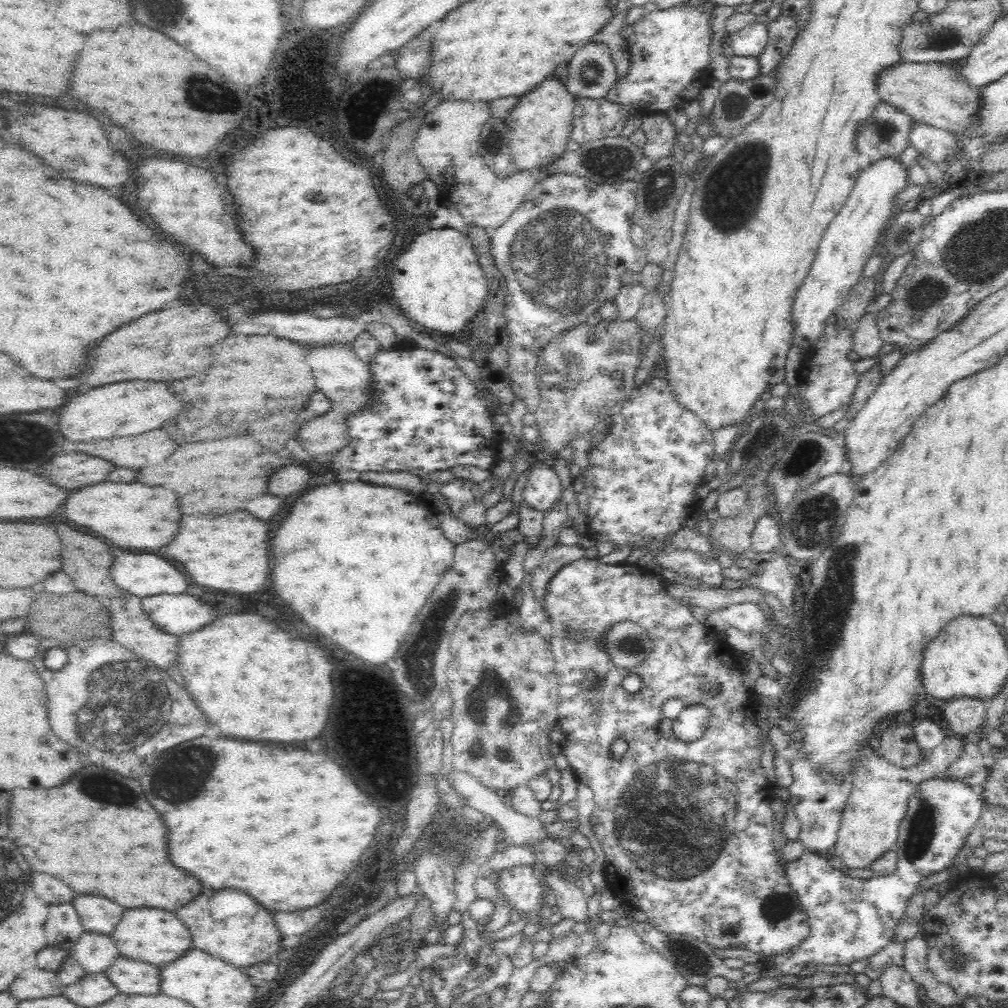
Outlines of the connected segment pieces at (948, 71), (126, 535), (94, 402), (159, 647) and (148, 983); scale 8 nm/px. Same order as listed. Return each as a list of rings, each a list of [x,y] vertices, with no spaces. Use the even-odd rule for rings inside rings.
[[[901,63],[884,68],[879,74],[878,99],[905,113],[914,121],[922,121],[934,128],[958,132],[966,128],[972,114],[978,114],[980,89],[970,87],[960,77],[960,70],[934,63]]]
[[[100,482],[84,486],[68,494],[60,516],[126,550],[154,550],[168,544],[176,534],[176,522],[180,518],[172,492],[134,482]]]
[[[122,382],[92,388],[80,394],[72,402],[64,404],[58,412],[58,430],[70,440],[70,444],[80,444],[82,448],[91,441],[112,437],[136,436],[160,428],[160,424],[178,414],[178,402],[166,392],[162,382]]]
[[[126,594],[119,597],[112,597],[104,601],[104,603],[107,607],[109,625],[112,629],[112,641],[128,647],[136,654],[143,656],[146,660],[153,662],[156,666],[164,670],[174,664],[178,637],[162,632],[146,617],[140,597]]]
[[[118,955],[108,968],[103,970],[106,978],[120,994],[150,996],[158,994],[160,986],[157,967]]]

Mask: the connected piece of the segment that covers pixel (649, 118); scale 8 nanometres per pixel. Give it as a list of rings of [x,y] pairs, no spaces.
[[[642,113],[641,128],[646,135],[646,143],[641,148],[641,155],[656,163],[670,156],[674,138],[678,136],[670,119],[664,113]]]

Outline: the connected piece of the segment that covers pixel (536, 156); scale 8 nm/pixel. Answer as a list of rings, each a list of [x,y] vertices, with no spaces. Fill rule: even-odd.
[[[555,75],[536,84],[536,88],[528,90],[518,99],[518,104],[504,119],[511,156],[518,170],[537,170],[566,152],[567,141],[572,131],[575,100],[566,89],[564,80]]]

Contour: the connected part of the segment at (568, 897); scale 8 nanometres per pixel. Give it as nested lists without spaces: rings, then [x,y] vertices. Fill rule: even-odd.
[[[560,868],[545,872],[544,885],[551,888],[556,896],[556,906],[564,919],[571,918],[575,922],[587,920],[587,902],[585,892],[577,887]]]

